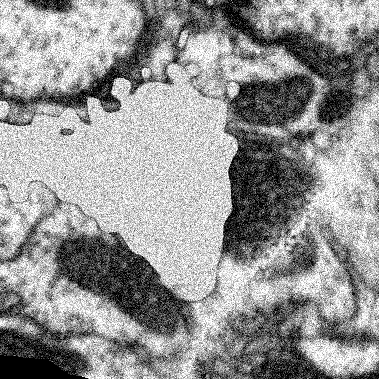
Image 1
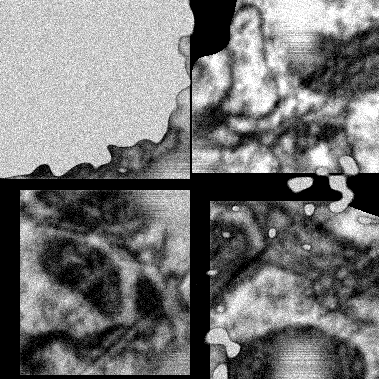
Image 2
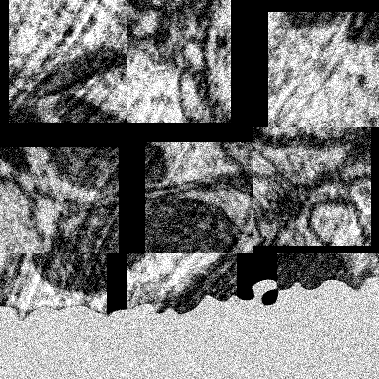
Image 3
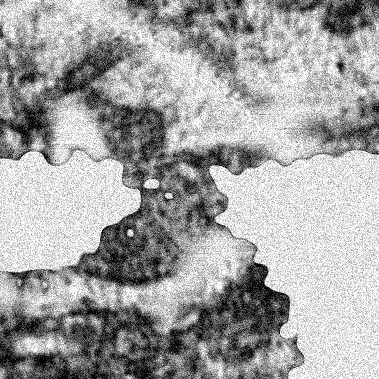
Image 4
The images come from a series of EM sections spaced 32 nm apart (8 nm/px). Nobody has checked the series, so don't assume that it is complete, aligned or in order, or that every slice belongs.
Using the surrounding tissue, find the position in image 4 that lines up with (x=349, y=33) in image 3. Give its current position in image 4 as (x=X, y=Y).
(x=323, y=25)

